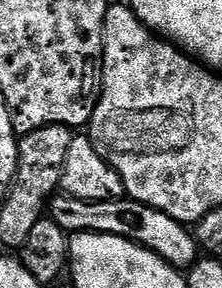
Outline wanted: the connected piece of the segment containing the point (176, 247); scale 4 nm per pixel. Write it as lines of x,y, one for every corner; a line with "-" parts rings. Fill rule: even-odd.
61,192
50,198
47,216
70,235
110,234
120,238
130,238
133,242
155,252
164,262
178,268
192,266
199,257
199,243
194,231
186,223
176,222
174,218
167,216
167,212
159,212
128,196
119,200
88,202
71,198
68,194

